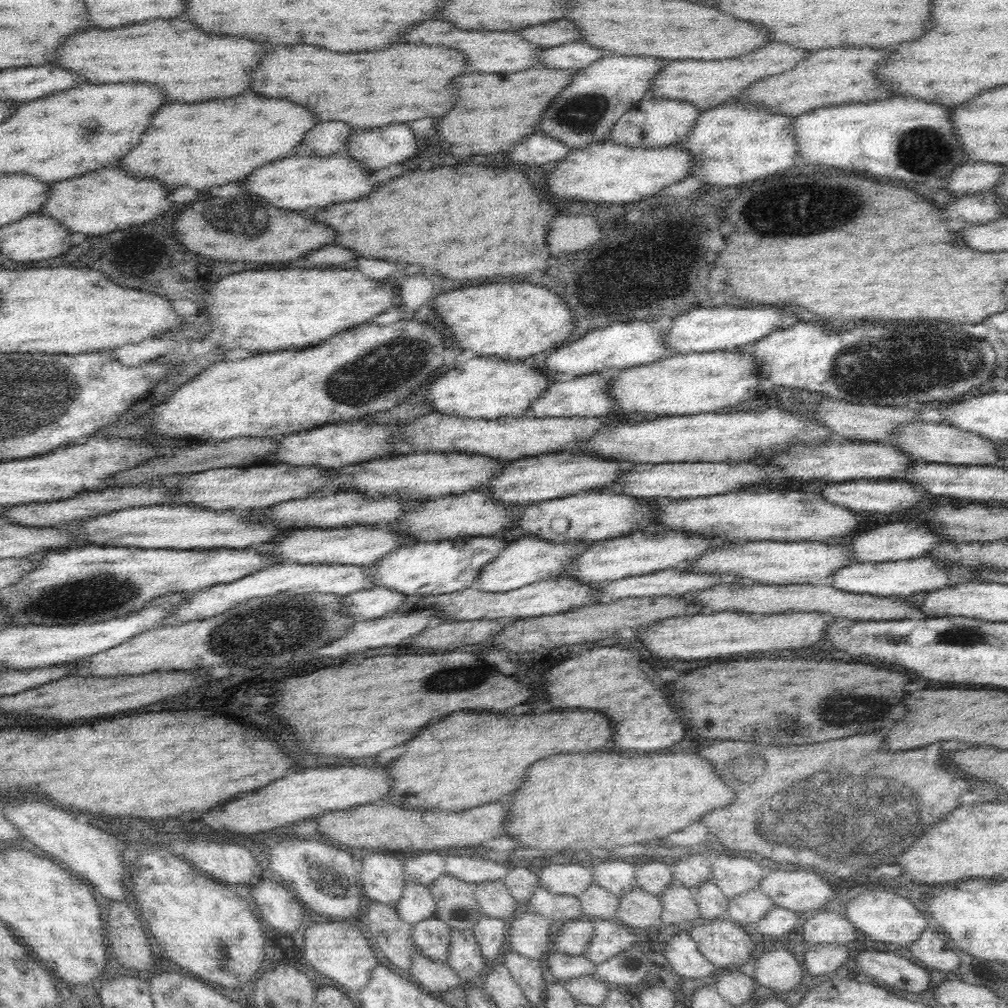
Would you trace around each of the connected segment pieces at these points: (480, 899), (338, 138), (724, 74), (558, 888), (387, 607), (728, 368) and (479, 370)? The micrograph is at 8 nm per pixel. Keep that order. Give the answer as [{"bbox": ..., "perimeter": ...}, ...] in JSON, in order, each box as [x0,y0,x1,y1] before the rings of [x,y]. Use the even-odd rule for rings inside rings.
[{"bbox":[474,880,517,920],"perimeter":[[[501,880],[480,882],[474,889],[474,896],[481,912],[487,916],[500,920],[514,917],[517,902]]]},{"bbox":[299,122,352,156],"perimeter":[[[344,122],[318,124],[318,128],[314,128],[314,132],[310,132],[310,136],[306,136],[306,140],[302,144],[304,148],[300,148],[299,152],[316,156],[332,155],[332,152],[342,151],[346,146],[350,132],[352,132],[352,128]]]},{"bbox":[650,42,808,112],"perimeter":[[[772,42],[770,46],[752,52],[742,58],[734,60],[683,60],[669,61],[664,68],[654,76],[650,84],[650,94],[652,97],[662,97],[670,100],[686,101],[694,104],[701,112],[706,112],[714,107],[727,104],[736,100],[746,88],[752,84],[788,72],[796,68],[804,56],[808,58],[808,52],[804,54],[802,48],[792,46],[792,44],[782,44],[782,42]]]},{"bbox":[537,864,594,896],"perimeter":[[[550,864],[537,874],[540,887],[550,893],[578,896],[594,884],[592,869],[579,864]]]},{"bbox":[342,585,406,619],"perimeter":[[[376,585],[374,588],[368,590],[360,590],[358,592],[342,595],[342,611],[348,615],[354,615],[358,618],[375,619],[378,617],[386,617],[393,614],[404,604],[406,596],[402,592],[388,589],[386,587]]]},{"bbox":[611,351,762,418],"perimeter":[[[744,351],[675,354],[647,366],[622,369],[614,374],[611,385],[615,397],[613,412],[642,418],[724,412],[760,397],[758,386],[762,381],[757,362]]]},{"bbox":[427,356,553,420],"perimeter":[[[494,356],[473,357],[456,370],[442,374],[427,390],[427,404],[433,407],[433,412],[448,416],[464,418],[496,420],[502,417],[522,417],[526,410],[540,396],[543,396],[553,384],[551,376],[542,370],[536,370],[521,360],[504,360]]]}]

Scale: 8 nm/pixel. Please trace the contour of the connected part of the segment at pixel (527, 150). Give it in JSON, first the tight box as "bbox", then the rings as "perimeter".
{"bbox":[504,132,575,166],"perimeter":[[[536,132],[534,136],[530,136],[530,140],[522,140],[512,152],[508,152],[504,156],[514,164],[526,164],[526,166],[550,164],[551,166],[560,163],[575,149],[556,138]]]}

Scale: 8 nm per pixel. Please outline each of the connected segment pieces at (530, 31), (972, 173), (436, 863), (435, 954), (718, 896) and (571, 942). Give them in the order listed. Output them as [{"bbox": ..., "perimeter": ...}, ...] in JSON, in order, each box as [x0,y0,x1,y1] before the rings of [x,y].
[{"bbox":[520,20,580,49],"perimeter":[[[566,20],[552,22],[552,24],[544,24],[544,26],[536,26],[536,28],[526,28],[520,34],[528,42],[538,44],[543,49],[562,46],[562,44],[578,42],[580,40],[578,28],[572,22],[566,22]]]},{"bbox":[942,164,1006,196],"perimeter":[[[964,164],[958,170],[952,172],[950,178],[942,178],[942,180],[950,180],[948,182],[948,190],[962,194],[962,196],[970,196],[970,194],[980,194],[980,192],[988,192],[992,190],[1000,178],[1006,174],[1006,166],[1002,164]]]},{"bbox":[401,852,445,888],"perimeter":[[[422,852],[401,857],[404,862],[404,877],[427,888],[445,872],[444,857],[437,852]]]},{"bbox":[411,916,450,963],"perimeter":[[[430,916],[430,918],[426,918],[426,920],[422,920],[422,922],[418,922],[418,924],[412,926],[411,933],[413,944],[422,951],[422,955],[446,963],[448,956],[447,946],[450,944],[450,929],[448,924],[445,924],[442,920],[435,916]]]},{"bbox":[692,881,729,922],"perimeter":[[[711,881],[702,882],[692,889],[702,919],[712,922],[726,918],[729,900],[716,884]]]},{"bbox":[551,918,594,955],"perimeter":[[[583,918],[566,922],[553,936],[551,942],[552,952],[582,955],[592,938],[594,921]]]}]

